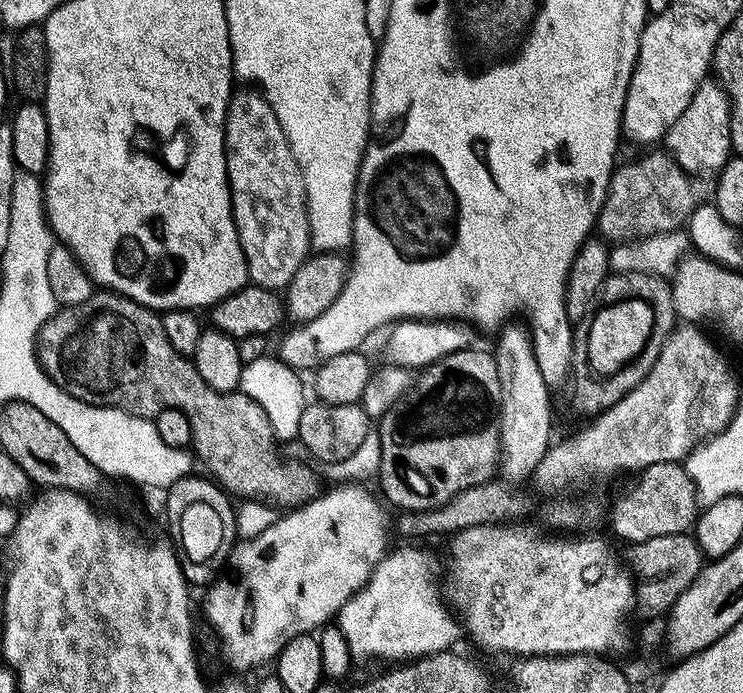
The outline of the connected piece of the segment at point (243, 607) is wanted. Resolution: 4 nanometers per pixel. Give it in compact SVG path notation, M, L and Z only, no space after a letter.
M347 482L347 483L337 483L335 486L332 486L328 492L325 491L323 494L316 497L315 500L309 500L307 504L301 504L299 508L291 509L287 514L281 515L271 526L269 526L266 530L262 530L262 534L258 534L257 536L249 536L247 538L241 539L239 543L233 547L232 551L227 553L226 561L228 560L228 568L226 564L226 571L207 589L208 597L204 600L204 612L206 615L208 615L208 624L210 627L213 628L214 631L216 631L216 636L218 639L220 639L220 648L222 651L224 651L224 660L226 663L229 664L232 668L256 668L259 666L259 664L264 664L267 662L275 661L276 657L280 655L280 651L288 645L288 641L292 640L295 636L301 635L301 634L312 634L317 631L321 626L327 625L329 623L328 620L337 615L340 611L340 607L348 601L349 598L353 596L354 593L358 591L359 588L363 588L364 584L367 580L369 580L372 577L372 571L376 569L378 566L378 562L380 560L383 560L386 553L389 551L390 543L388 544L388 516L386 513L384 513L385 505L381 503L381 501L378 499L377 493L373 491L371 492L370 489L366 488L368 486L365 486L363 483L360 482Z

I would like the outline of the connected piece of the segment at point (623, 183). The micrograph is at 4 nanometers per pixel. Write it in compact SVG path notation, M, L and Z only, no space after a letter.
M659 151L646 155L641 161L621 163L613 169L611 182L608 184L607 198L600 208L596 227L603 239L610 242L626 242L636 235L649 236L681 229L689 221L698 202L694 196L693 179L689 173L677 166L676 161L668 153Z

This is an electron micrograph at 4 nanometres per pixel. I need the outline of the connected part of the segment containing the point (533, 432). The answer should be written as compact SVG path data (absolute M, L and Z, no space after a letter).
M505 325L493 349L500 388L500 462L501 475L510 482L533 475L551 447L552 410L550 386L542 377L532 337L525 327Z

